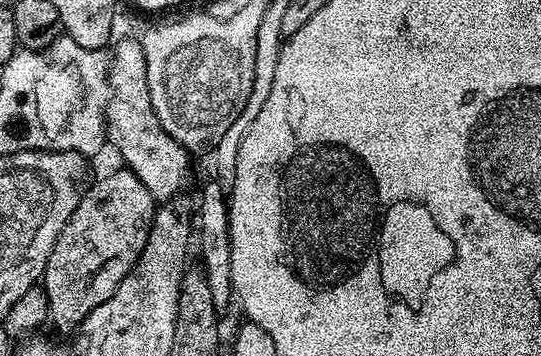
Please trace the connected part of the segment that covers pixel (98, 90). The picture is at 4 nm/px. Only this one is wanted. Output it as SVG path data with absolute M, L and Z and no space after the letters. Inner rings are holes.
M66 35L37 51L37 59L44 59L49 67L57 67L57 71L65 71L65 75L73 75L77 79L77 103L69 107L69 115L65 115L65 123L61 123L61 131L53 135L54 144L49 145L49 151L79 152L86 157L97 154L107 141L105 134L105 109L109 100L109 60L103 50L84 49Z

